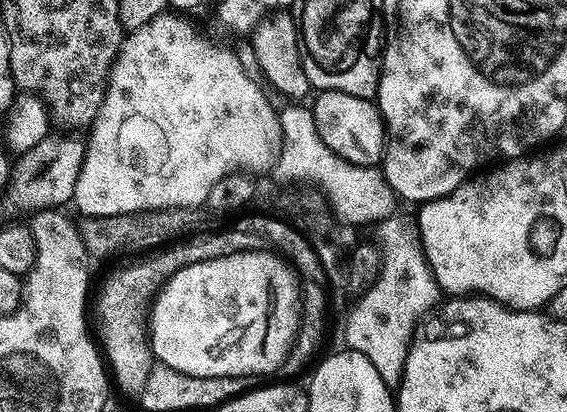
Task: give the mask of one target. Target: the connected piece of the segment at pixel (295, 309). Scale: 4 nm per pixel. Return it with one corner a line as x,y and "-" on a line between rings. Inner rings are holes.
268,248
259,250
243,250
230,256
218,256
214,260
202,260
198,264
190,264
178,272
164,285
164,289
156,295
150,306
150,341
152,353
163,365
174,367
192,378
237,378
238,376
254,376
259,379
263,374
272,374
283,367
288,353
296,344
296,336
302,329
302,301
300,302
301,279
297,271
281,255

